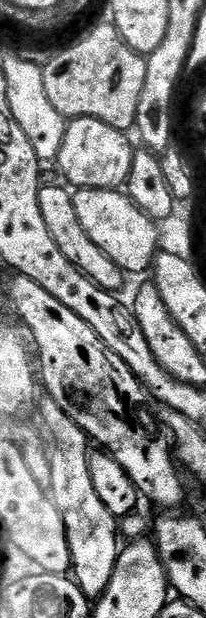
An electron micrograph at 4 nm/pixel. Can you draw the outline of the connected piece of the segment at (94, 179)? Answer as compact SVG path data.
M72 117L66 123L63 146L59 146L55 161L55 167L65 175L64 183L74 189L99 190L117 190L128 185L135 145L125 136L128 135L122 129L107 126L107 122L99 122L99 118Z

